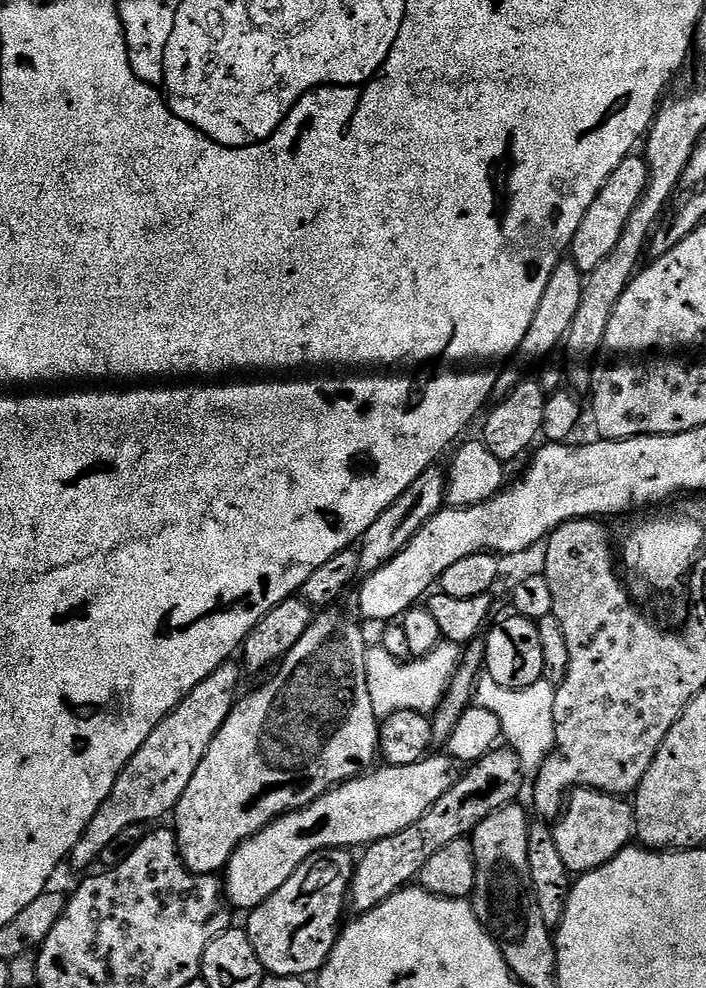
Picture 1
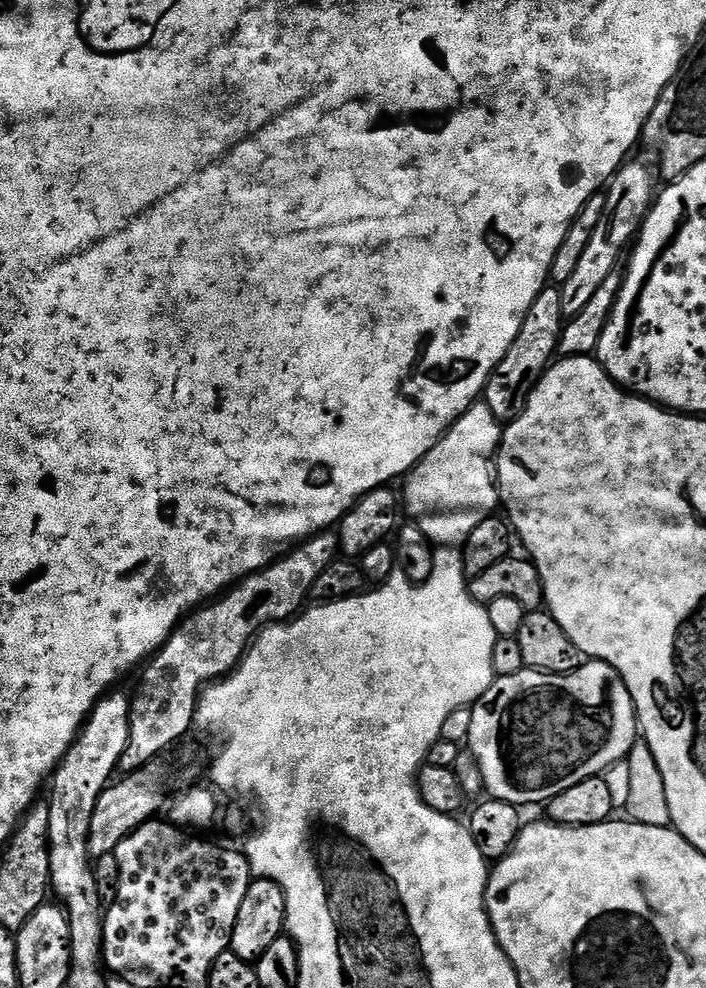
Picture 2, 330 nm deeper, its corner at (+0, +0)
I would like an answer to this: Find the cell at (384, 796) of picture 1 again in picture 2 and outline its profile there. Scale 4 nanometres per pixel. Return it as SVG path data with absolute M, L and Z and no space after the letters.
M589 659L572 672L567 672L565 676L559 676L553 672L533 672L531 670L510 674L509 676L497 676L492 681L492 685L486 690L486 694L482 694L482 698L471 705L471 709L472 721L470 722L470 734L466 744L482 770L487 795L493 800L505 800L517 806L540 803L540 805L543 805L545 802L554 799L558 794L562 794L562 790L570 790L570 786L578 786L578 782L588 780L591 776L604 774L604 771L611 764L616 764L619 760L624 760L631 754L636 740L638 744L636 707L630 698L630 690L626 686L626 682L618 674L618 670L614 670L614 666L610 666L601 660Z

